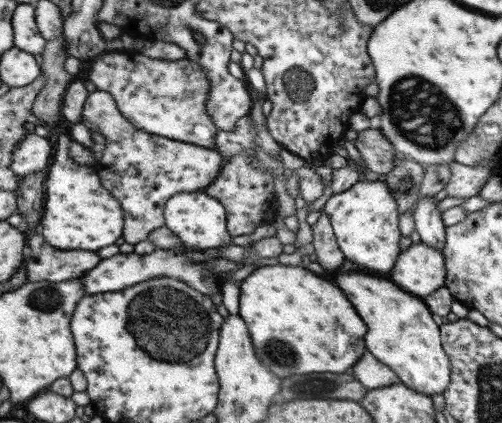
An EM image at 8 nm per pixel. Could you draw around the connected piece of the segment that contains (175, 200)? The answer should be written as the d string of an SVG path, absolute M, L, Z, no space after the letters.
M205 191L175 193L164 208L165 225L177 235L183 245L180 250L190 247L192 250L220 249L232 244L232 236L227 232L227 211L214 197Z

